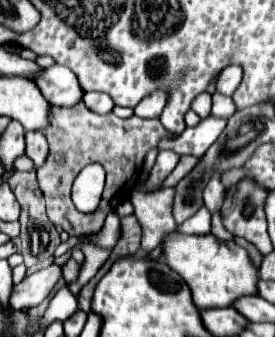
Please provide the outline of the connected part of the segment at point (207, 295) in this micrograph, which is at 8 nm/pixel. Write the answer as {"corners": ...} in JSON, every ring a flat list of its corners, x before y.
{"corners":[[169,233,163,243,165,263,187,281,193,293,193,301,199,309,231,307,239,297,259,295,259,269,253,265,247,249,235,241,221,241,215,235]]}

